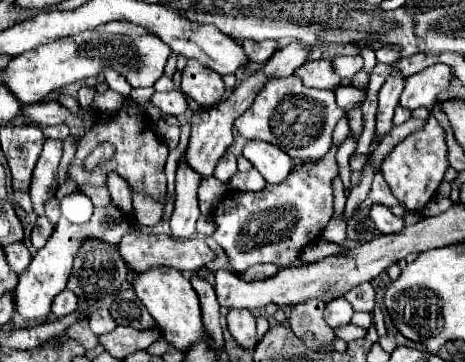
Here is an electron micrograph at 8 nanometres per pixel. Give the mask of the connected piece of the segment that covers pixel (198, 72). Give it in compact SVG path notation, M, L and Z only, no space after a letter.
M188 62L182 70L182 92L200 106L214 106L224 96L222 76L200 62Z

